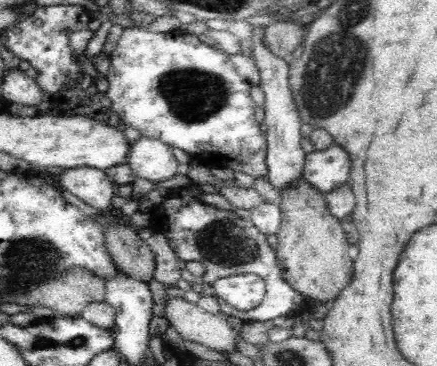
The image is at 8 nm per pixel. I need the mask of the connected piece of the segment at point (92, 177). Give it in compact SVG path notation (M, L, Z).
M91 166L65 169L54 181L61 190L71 192L98 211L107 210L117 194L117 186L107 174Z

